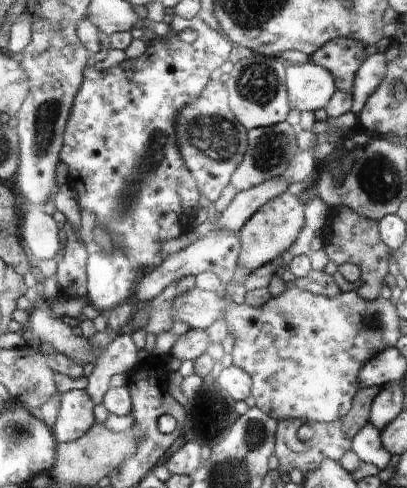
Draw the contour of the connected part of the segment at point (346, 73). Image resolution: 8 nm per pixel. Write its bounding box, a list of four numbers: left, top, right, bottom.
[308,38,365,94]

